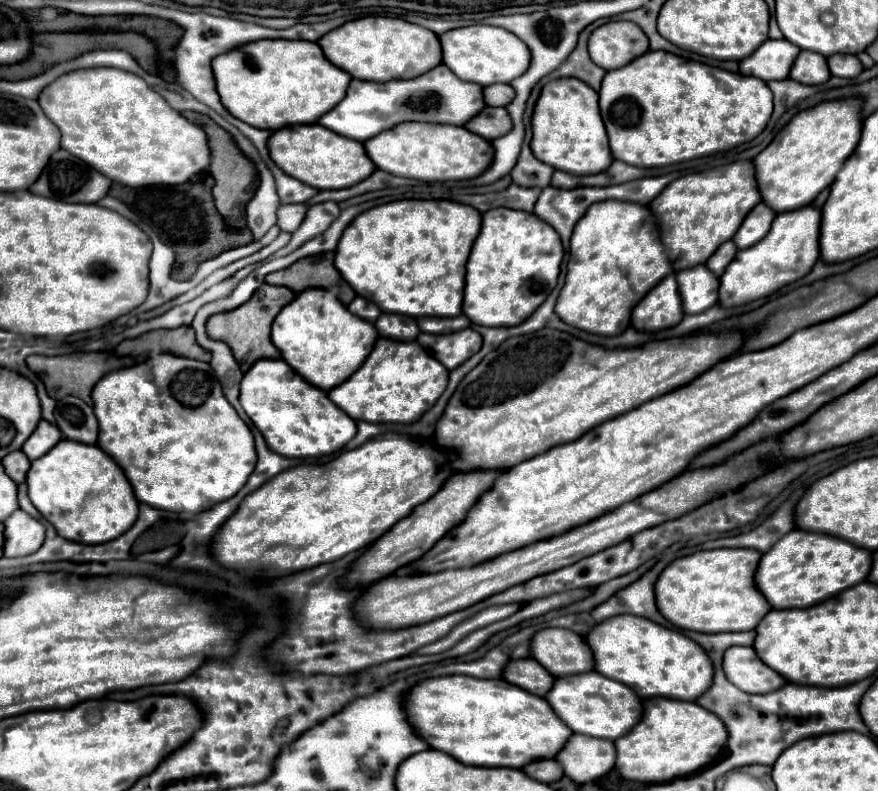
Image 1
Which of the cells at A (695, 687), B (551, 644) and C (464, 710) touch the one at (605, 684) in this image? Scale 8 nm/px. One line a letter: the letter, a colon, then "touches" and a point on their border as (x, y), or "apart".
A: touches (621, 682)
B: touches (575, 674)
C: touches (557, 715)

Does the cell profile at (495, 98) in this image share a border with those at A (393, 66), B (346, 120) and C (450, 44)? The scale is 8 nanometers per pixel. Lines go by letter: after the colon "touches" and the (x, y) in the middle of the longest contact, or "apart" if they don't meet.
A: apart
B: touches (483, 96)
C: touches (496, 83)

